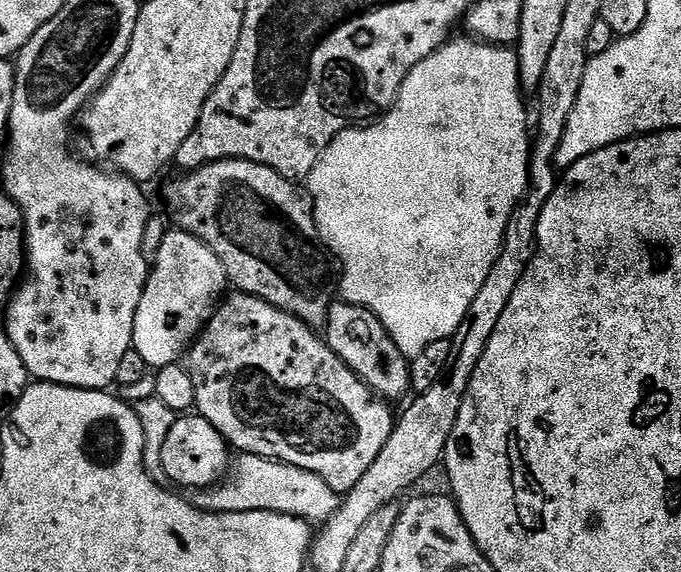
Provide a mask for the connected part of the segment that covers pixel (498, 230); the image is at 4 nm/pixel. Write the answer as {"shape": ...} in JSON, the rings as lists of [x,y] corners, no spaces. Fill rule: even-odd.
{"shape":[[[475,38],[456,39],[449,39],[443,48],[439,48],[437,52],[430,54],[430,58],[418,62],[418,66],[410,70],[410,74],[402,82],[395,104],[379,119],[367,126],[348,128],[338,133],[330,146],[326,146],[306,181],[306,191],[312,196],[318,234],[324,240],[325,249],[335,259],[336,256],[340,259],[340,268],[344,271],[344,277],[341,280],[339,277],[338,280],[339,295],[347,303],[369,308],[392,335],[398,350],[402,350],[402,354],[409,358],[422,354],[422,350],[426,350],[430,342],[451,340],[456,335],[478,290],[482,290],[482,282],[486,282],[490,270],[494,270],[494,262],[498,262],[500,257],[510,218],[528,191],[530,116],[528,120],[528,112],[524,109],[526,96],[520,86],[516,53],[511,47]]]}

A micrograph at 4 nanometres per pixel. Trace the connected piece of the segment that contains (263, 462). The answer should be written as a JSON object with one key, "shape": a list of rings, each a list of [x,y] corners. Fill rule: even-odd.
{"shape":[[[244,454],[239,459],[237,464],[235,461],[230,475],[223,482],[215,487],[189,491],[186,496],[188,503],[202,509],[203,512],[262,510],[297,516],[300,520],[309,522],[329,520],[340,508],[341,493],[334,491],[322,478],[318,478],[318,474],[310,474],[310,470],[290,466],[280,460],[268,460],[265,456]]]}

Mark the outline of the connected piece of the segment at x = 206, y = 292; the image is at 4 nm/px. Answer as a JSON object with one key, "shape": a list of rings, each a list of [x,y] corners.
{"shape":[[[171,231],[165,234],[164,241],[156,252],[156,260],[154,256],[154,263],[151,265],[142,294],[142,302],[138,302],[138,314],[134,314],[132,346],[134,351],[142,354],[142,358],[146,358],[148,367],[152,370],[177,363],[187,353],[196,337],[204,331],[204,325],[212,317],[214,309],[221,303],[225,295],[224,287],[227,289],[230,284],[224,264],[214,254],[214,250],[207,248],[201,240],[194,238],[189,232]]]}

